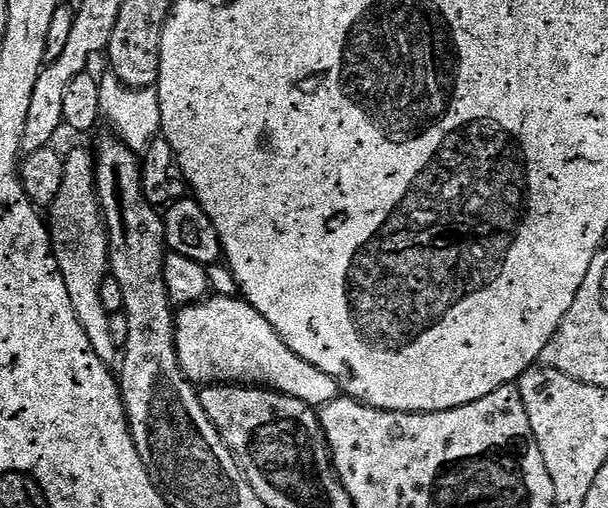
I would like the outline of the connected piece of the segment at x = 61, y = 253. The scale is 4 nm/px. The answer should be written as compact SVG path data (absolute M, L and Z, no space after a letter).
M73 148L67 152L63 186L59 190L59 198L55 198L48 209L47 224L51 229L53 255L59 262L63 282L67 282L67 290L71 294L71 306L75 306L79 322L83 322L83 330L87 330L87 338L91 338L95 354L108 361L118 349L115 342L111 342L111 314L103 310L103 302L99 299L99 286L109 272L109 236L101 219L101 203L97 201L93 182L94 163L95 156L90 149L88 152L85 148Z

